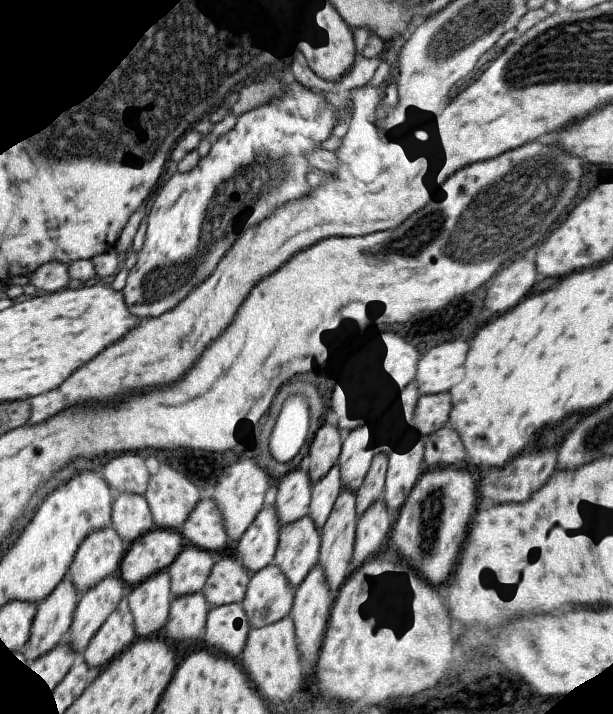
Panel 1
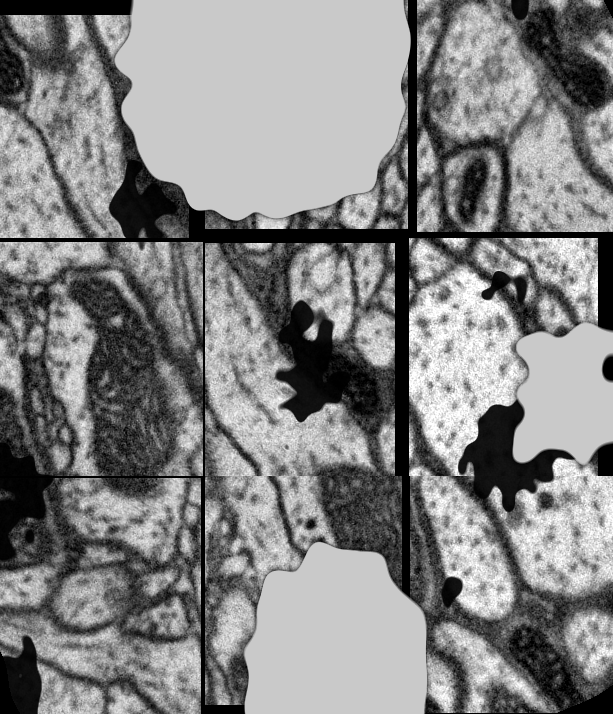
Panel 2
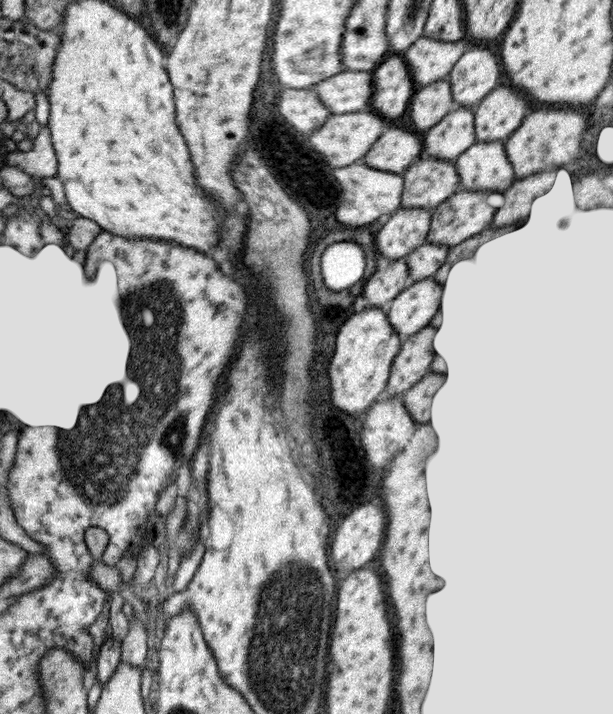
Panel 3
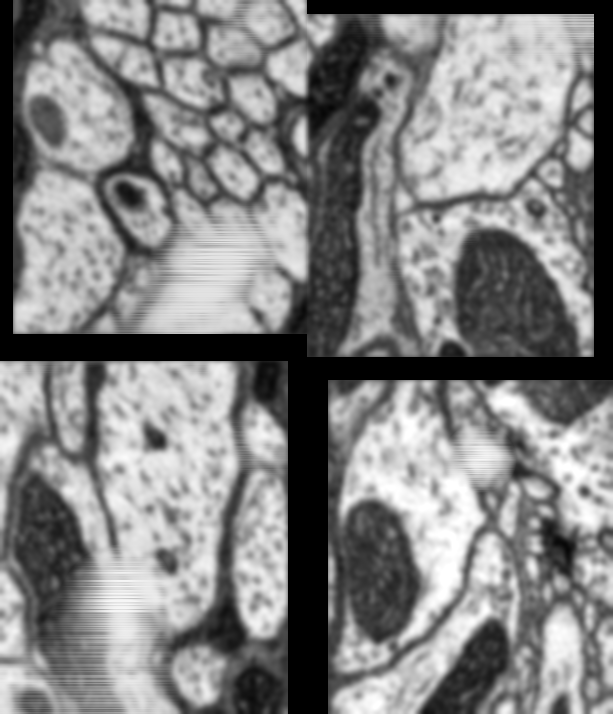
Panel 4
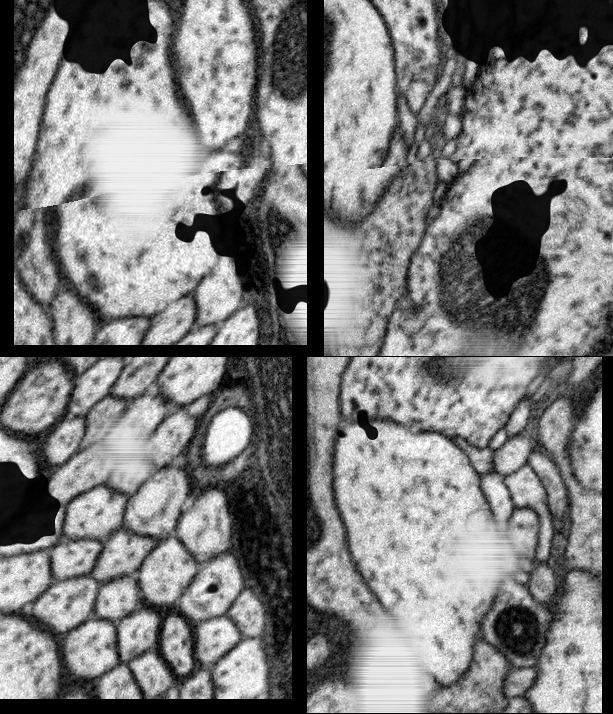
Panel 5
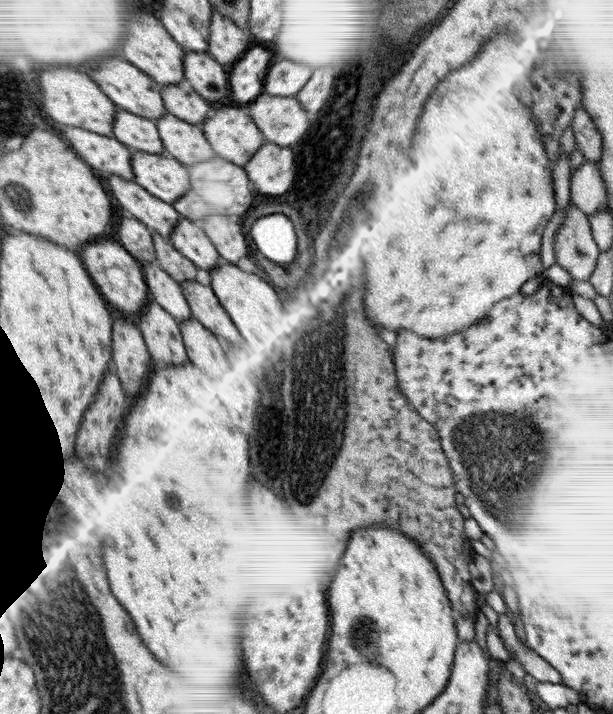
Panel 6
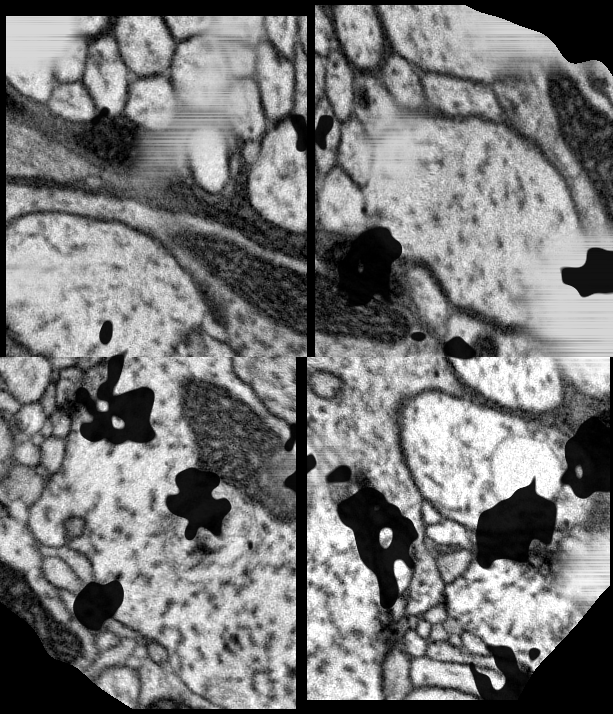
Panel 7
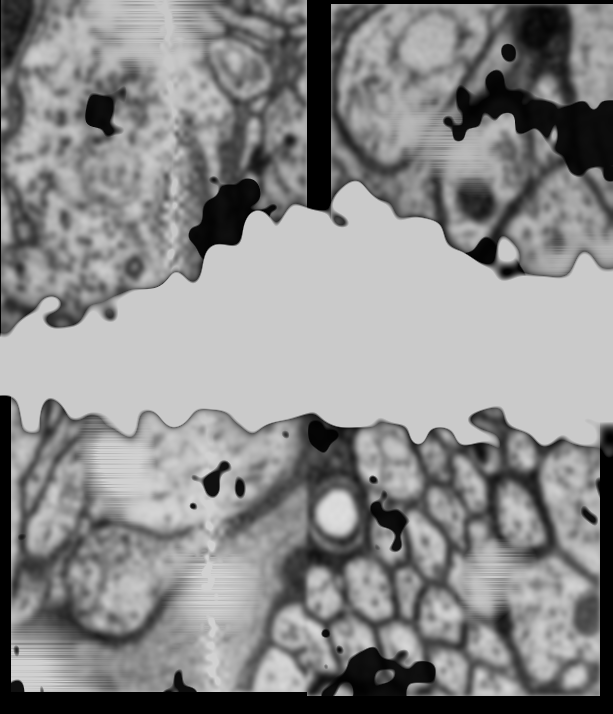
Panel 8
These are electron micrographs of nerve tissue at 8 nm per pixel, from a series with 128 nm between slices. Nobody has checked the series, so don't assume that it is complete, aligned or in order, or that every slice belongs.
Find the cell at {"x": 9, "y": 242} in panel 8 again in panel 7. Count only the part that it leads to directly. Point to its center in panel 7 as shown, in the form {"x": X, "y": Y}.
{"x": 54, "y": 570}

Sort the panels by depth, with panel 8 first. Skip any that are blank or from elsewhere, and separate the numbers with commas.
8, 7, 6, 5, 4, 3, 2, 1

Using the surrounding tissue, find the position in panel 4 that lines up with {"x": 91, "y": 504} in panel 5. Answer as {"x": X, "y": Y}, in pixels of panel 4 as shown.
{"x": 184, "y": 82}

